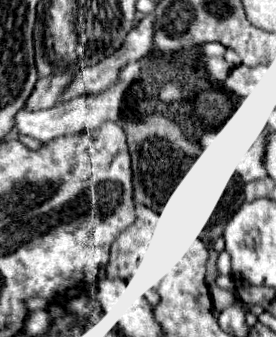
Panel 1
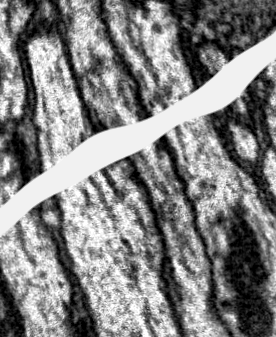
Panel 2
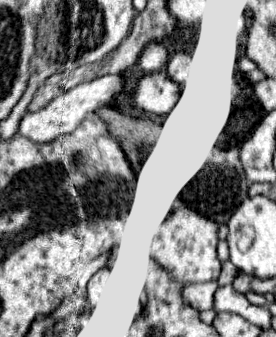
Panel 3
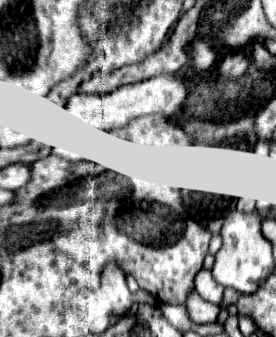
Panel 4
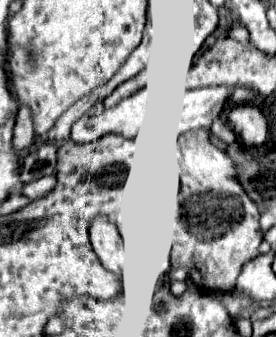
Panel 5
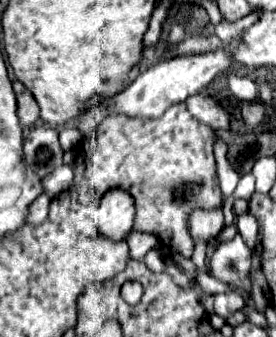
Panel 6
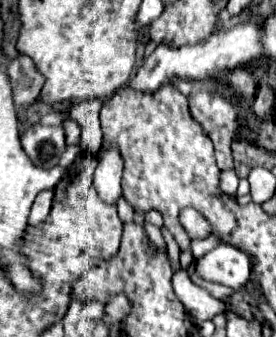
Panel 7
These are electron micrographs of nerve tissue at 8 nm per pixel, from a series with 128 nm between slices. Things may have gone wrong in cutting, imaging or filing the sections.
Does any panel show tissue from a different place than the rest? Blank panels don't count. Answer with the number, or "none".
2

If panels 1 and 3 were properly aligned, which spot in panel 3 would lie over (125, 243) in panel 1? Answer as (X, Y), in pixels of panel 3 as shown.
(112, 247)

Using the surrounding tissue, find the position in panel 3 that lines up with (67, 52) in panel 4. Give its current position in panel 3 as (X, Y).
(40, 66)

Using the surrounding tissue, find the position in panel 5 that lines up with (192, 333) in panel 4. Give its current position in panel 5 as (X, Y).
(238, 325)

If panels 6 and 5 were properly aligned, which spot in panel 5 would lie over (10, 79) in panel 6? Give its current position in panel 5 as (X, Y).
(23, 90)

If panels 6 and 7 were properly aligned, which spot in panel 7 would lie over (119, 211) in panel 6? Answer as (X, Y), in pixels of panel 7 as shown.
(110, 195)

